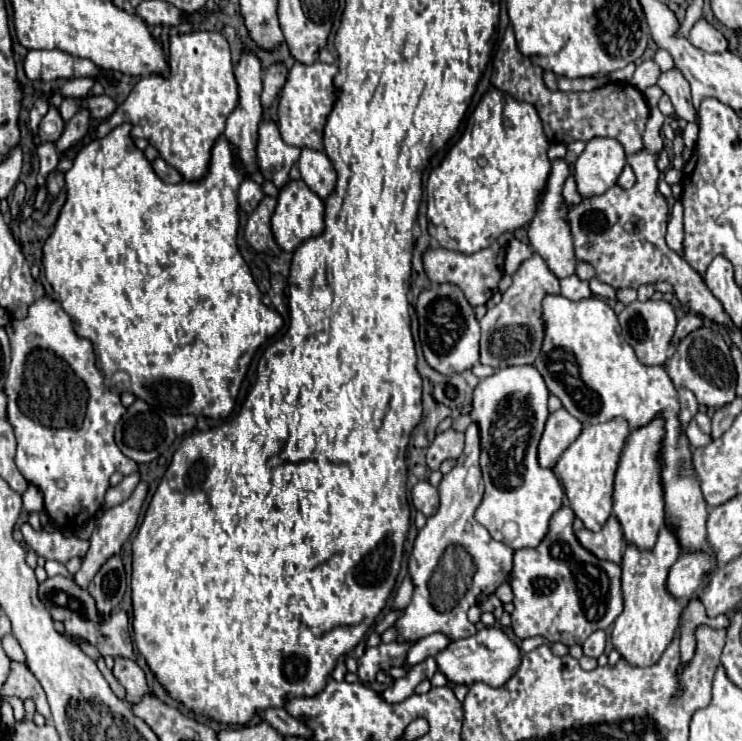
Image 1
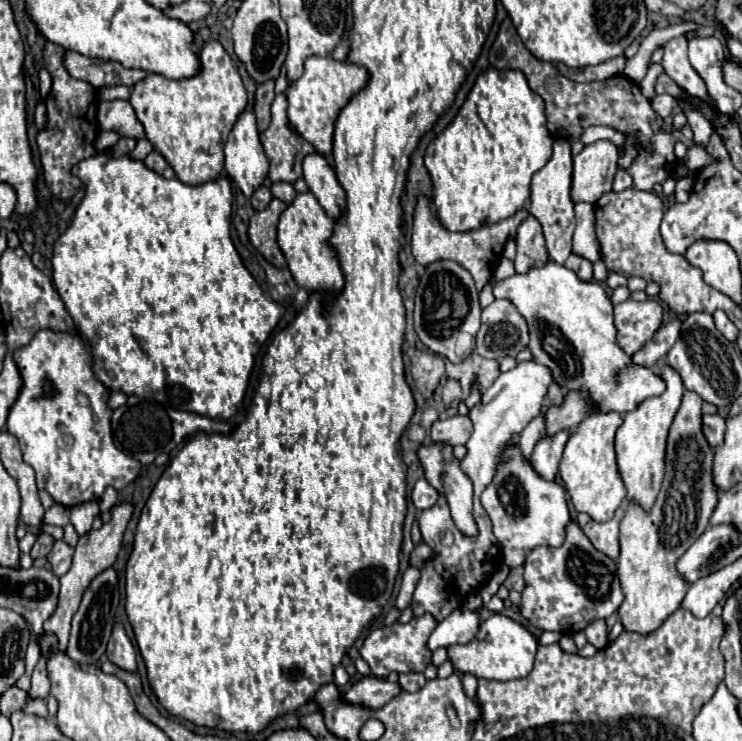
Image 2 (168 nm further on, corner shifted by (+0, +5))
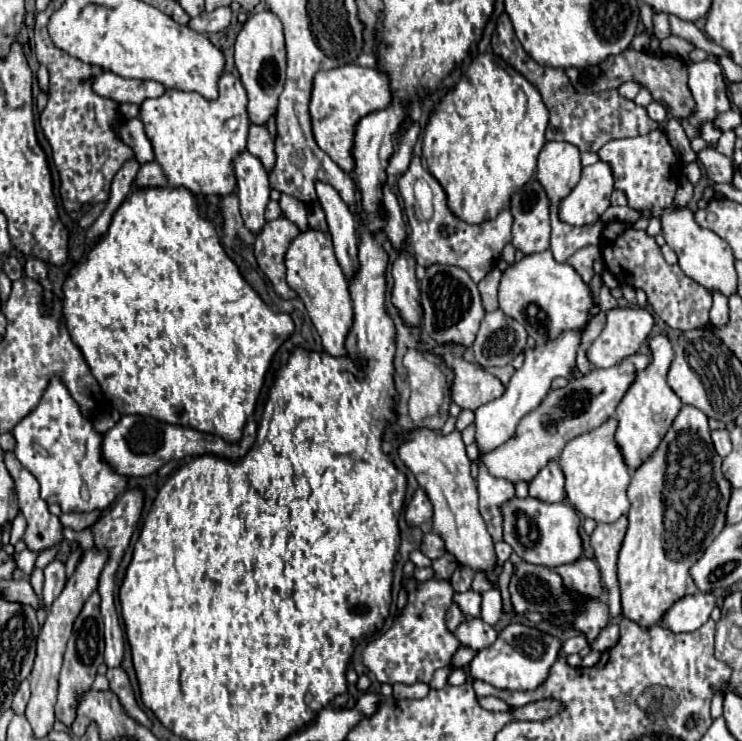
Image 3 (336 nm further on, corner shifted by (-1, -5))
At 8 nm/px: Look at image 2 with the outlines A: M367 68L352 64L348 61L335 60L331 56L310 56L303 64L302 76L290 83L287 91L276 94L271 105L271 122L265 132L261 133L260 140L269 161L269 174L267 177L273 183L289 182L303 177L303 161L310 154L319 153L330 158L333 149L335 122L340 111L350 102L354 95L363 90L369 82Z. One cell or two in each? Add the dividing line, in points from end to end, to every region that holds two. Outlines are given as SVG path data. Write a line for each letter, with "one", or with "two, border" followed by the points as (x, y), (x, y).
A: two, border (287, 91), (286, 114), (289, 124), (317, 152)

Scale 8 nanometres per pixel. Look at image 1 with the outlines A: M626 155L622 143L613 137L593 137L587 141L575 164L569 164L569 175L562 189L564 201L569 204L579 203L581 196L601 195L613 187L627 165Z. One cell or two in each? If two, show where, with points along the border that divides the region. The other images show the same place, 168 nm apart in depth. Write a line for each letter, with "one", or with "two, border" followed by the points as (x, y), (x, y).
A: two, border (575, 164), (574, 183), (580, 196)

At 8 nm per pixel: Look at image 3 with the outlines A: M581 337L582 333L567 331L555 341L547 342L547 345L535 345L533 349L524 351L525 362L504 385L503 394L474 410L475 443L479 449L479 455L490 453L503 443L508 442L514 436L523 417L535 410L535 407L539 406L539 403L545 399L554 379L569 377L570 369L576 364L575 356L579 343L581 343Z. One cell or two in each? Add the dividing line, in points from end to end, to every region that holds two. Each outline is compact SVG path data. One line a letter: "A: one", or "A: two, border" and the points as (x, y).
A: one

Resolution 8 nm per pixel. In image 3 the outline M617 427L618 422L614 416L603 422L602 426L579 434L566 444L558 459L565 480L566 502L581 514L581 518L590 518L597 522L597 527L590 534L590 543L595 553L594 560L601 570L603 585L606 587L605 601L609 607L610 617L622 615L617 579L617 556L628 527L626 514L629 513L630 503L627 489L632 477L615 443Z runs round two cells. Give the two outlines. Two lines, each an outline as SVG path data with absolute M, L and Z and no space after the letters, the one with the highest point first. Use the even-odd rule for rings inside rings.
M614 416L603 422L602 426L579 434L566 444L558 459L565 480L566 502L581 514L581 518L590 518L596 524L612 524L629 513L627 489L632 473L629 473L615 443L617 427Z
M624 515L612 524L597 524L590 534L594 560L601 570L603 585L606 587L605 601L610 617L622 615L620 589L617 579L617 559L628 527L628 517Z

